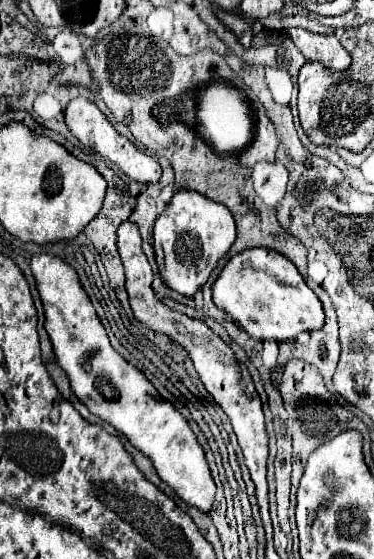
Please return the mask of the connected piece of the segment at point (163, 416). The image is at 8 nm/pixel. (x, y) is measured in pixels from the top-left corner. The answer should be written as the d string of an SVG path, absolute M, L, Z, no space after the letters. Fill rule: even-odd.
M37 254L31 260L31 270L45 308L45 330L53 342L57 364L67 372L75 396L91 414L125 434L127 440L153 462L159 478L171 486L187 506L209 512L215 498L215 482L205 452L187 420L171 402L157 398L157 390L151 382L109 346L105 328L71 266L59 258Z

